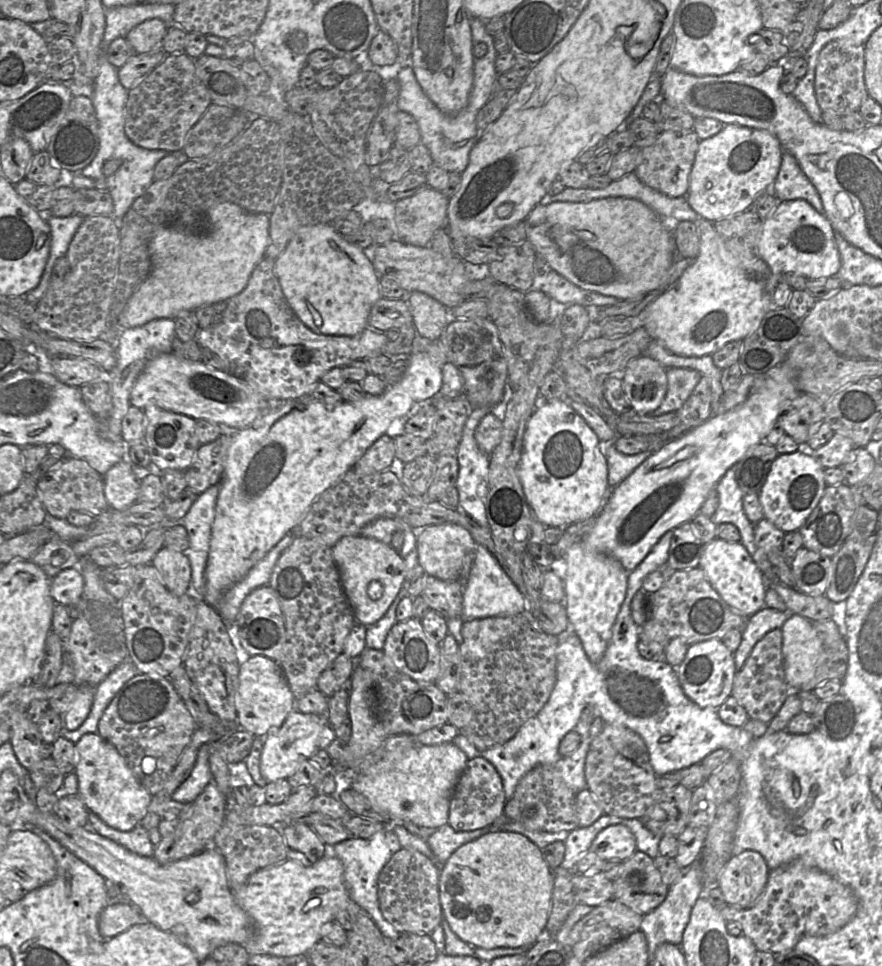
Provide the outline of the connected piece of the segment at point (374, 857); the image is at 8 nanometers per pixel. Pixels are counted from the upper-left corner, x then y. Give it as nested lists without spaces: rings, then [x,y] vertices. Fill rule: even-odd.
[[[384,824],[384,830],[373,834],[368,839],[350,838],[330,847],[330,852],[342,863],[344,869],[344,881],[351,901],[358,905],[359,909],[368,913],[374,920],[382,935],[387,939],[399,939],[398,932],[382,915],[379,908],[377,881],[379,873],[391,856],[400,850],[402,846],[395,834],[393,827]]]

